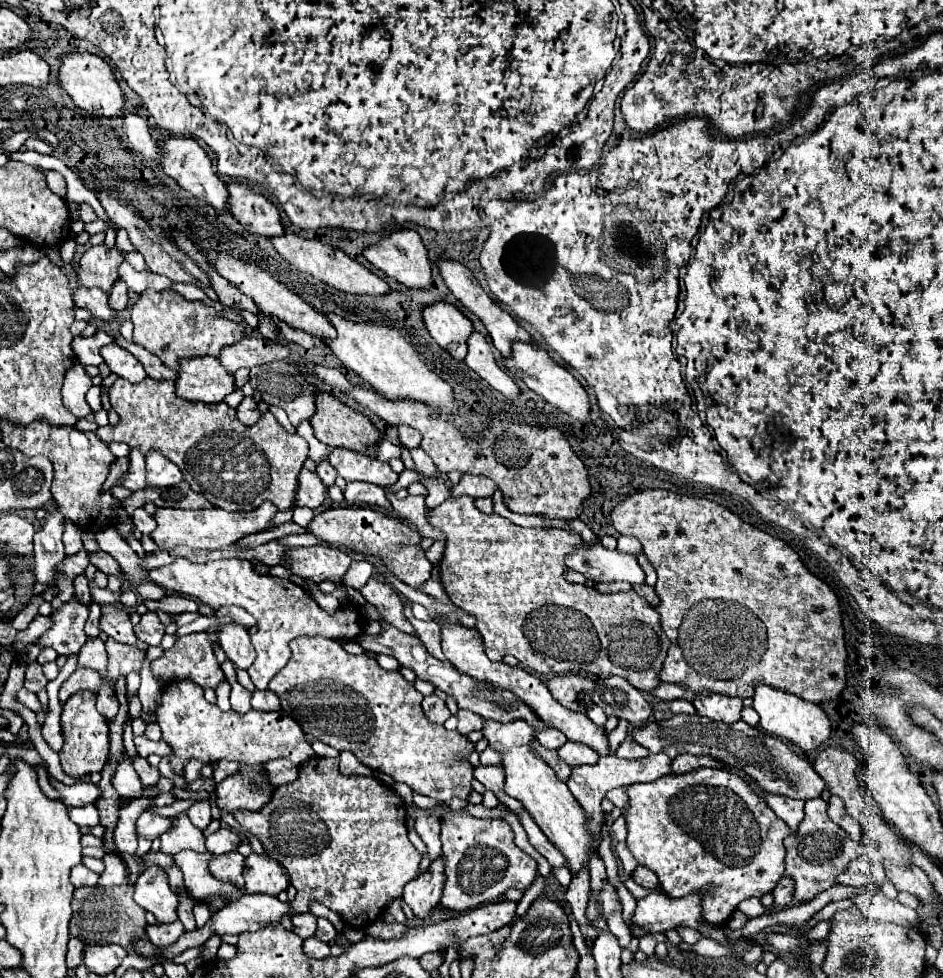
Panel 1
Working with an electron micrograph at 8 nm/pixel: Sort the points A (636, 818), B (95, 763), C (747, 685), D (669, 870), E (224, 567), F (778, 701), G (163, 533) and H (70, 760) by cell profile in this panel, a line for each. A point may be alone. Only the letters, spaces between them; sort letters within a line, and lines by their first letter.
A D
B H
C
E
F
G

